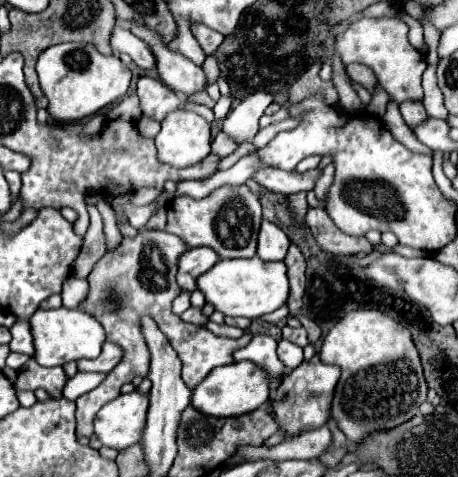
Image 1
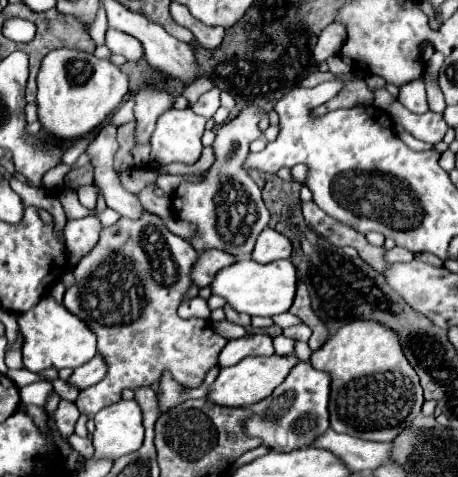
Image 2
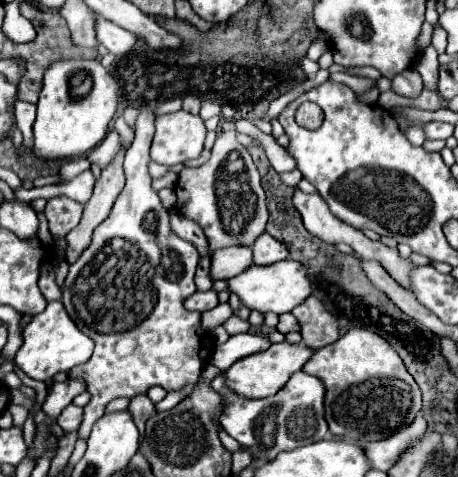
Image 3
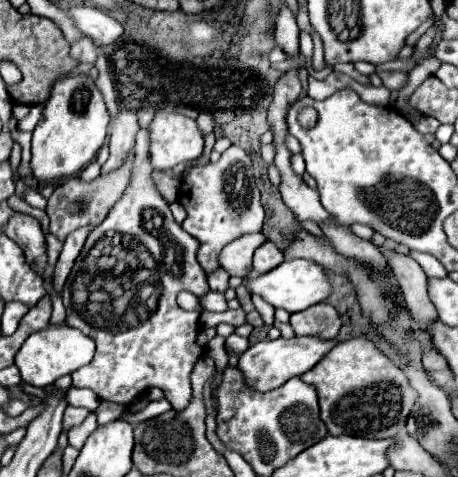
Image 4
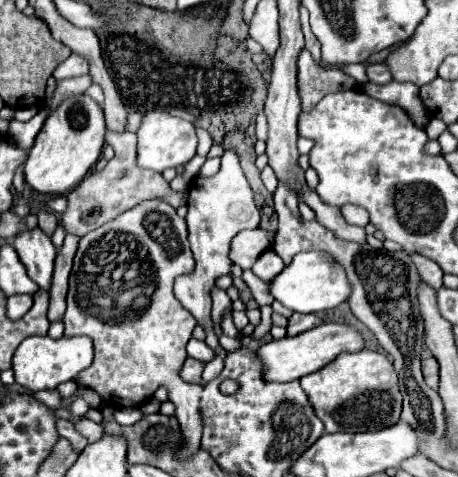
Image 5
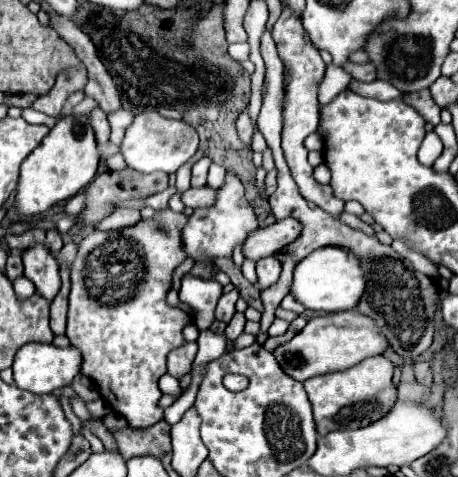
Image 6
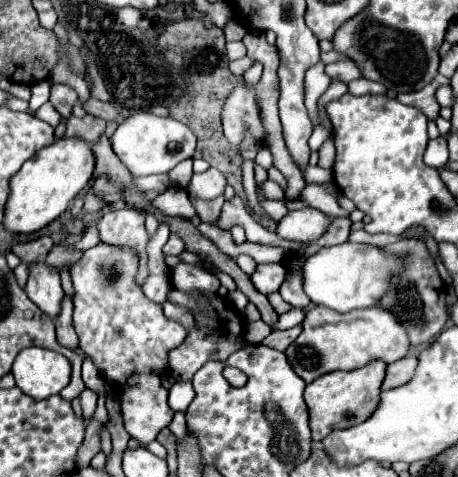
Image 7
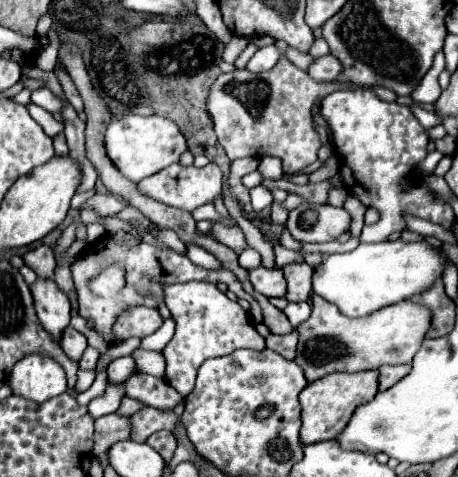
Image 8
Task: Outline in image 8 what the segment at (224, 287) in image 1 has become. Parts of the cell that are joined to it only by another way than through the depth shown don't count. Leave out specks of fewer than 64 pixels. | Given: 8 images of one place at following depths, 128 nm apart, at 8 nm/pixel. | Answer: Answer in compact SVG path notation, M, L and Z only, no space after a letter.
M376 242L360 244L346 254L330 254L314 268L312 292L336 304L344 316L368 316L384 306L406 300L412 294L424 292L436 278L442 276L442 252L434 250L428 242Z

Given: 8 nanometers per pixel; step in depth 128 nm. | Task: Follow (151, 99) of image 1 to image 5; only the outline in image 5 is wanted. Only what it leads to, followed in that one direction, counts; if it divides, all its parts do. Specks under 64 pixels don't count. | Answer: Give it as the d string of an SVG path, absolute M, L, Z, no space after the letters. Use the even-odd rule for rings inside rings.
M162 200L140 202L136 208L122 212L116 220L110 220L80 238L70 272L70 288L66 298L68 306L64 312L66 336L84 334L94 340L94 362L74 378L76 384L96 390L108 406L140 406L146 398L152 398L158 386L164 386L168 390L168 400L176 406L176 418L184 430L184 450L180 452L182 458L192 456L192 452L200 448L200 386L180 380L180 368L188 358L186 344L192 338L196 320L174 298L172 286L178 276L192 272L192 268L186 222L170 204ZM82 418L78 422L74 422L74 428L76 428L89 443L99 440L104 434L104 428L101 427L101 424L97 424L87 418Z

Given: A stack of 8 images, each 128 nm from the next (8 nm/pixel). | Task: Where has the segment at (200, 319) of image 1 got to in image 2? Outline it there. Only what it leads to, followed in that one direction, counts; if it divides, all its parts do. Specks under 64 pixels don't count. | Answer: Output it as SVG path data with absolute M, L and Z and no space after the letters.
M196 296L196 298L180 304L178 316L180 318L204 318L204 320L208 320L210 318L210 308L208 308L206 300Z

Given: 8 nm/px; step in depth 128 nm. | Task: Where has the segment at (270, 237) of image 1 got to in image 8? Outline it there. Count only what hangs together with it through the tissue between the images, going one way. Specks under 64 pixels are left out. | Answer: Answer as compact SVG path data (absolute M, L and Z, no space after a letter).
M258 266L254 270L250 270L250 282L254 286L256 292L264 294L266 298L272 296L284 296L286 292L286 280L284 280L284 272L278 268L264 268Z

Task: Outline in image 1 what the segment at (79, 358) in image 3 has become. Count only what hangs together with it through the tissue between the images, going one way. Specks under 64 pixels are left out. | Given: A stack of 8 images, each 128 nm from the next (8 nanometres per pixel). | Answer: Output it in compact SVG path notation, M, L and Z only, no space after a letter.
M56 308L56 310L36 310L30 318L32 336L34 336L34 358L42 366L62 366L70 360L80 358L96 358L102 350L102 344L106 340L104 330L100 322L94 316L88 316L84 310L68 310L68 308Z

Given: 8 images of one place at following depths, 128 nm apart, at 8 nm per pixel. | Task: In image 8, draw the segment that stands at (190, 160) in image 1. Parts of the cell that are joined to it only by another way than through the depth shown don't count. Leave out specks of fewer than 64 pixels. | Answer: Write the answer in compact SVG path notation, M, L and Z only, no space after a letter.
M126 114L118 120L112 120L106 130L106 152L110 160L124 176L128 176L128 180L134 180L134 182L144 180L168 168L170 164L178 162L182 152L186 150L188 150L186 138L170 118Z

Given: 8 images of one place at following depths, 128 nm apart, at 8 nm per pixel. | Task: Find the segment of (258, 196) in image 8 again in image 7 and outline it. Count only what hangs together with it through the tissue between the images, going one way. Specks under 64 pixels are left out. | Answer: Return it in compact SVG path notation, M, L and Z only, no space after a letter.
M266 180L266 182L262 184L262 194L264 194L264 198L282 200L282 196L284 196L284 190L280 188L280 184L276 184L276 182L272 182L272 180Z

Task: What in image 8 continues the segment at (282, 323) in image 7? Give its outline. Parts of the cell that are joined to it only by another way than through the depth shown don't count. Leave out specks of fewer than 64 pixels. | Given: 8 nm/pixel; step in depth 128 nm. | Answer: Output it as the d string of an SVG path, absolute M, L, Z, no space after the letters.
M290 302L284 310L284 314L288 316L290 324L296 328L298 324L302 324L308 316L310 316L310 304L308 302Z

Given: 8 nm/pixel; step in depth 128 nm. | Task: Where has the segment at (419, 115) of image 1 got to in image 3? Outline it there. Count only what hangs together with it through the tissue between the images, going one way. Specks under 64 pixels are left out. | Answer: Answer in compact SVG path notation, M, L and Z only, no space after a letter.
M408 68L402 74L392 78L392 90L400 96L412 98L412 96L420 96L422 92L422 76L416 72L416 68Z

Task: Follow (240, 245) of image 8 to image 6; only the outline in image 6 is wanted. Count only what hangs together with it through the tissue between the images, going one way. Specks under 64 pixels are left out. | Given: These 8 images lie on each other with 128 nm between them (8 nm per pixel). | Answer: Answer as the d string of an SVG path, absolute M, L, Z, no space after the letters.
M210 186L188 188L186 192L182 192L182 202L184 202L184 206L200 208L200 206L210 206L210 204L214 204L214 196L216 196L216 190L210 188Z

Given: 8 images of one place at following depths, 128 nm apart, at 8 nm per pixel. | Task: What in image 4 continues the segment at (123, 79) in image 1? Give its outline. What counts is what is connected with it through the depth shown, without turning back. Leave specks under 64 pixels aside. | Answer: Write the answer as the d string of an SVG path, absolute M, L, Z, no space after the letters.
M70 74L54 80L50 98L44 102L42 116L32 132L32 172L42 182L58 182L76 176L106 140L108 108L96 80L88 74Z

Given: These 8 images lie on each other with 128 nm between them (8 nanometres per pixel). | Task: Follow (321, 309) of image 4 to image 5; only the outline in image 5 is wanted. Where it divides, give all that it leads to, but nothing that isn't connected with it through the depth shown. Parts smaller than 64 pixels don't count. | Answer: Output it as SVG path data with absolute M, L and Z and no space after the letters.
M294 314L290 320L288 320L288 336L296 336L300 332L306 332L310 328L316 328L320 326L324 320L318 318L316 314Z

